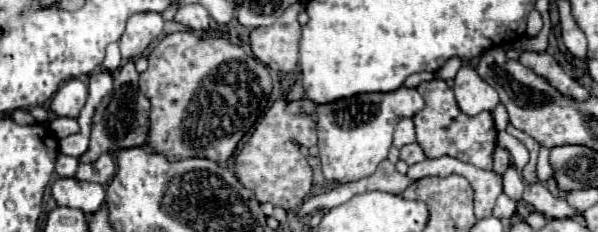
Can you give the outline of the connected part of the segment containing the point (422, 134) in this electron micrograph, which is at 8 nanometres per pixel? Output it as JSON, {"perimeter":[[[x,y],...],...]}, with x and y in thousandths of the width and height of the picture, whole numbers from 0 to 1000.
{"perimeter":[[[722,341],[709,349],[699,375],[702,409],[712,427],[712,461],[699,478],[689,522],[696,539],[696,599],[702,634],[709,642],[716,685],[732,685],[732,677],[759,677],[776,703],[789,703],[803,728],[823,728],[823,659],[829,634],[829,556],[823,496],[816,478],[783,504],[766,470],[766,444],[759,427],[756,384],[746,366],[739,341]]]}

